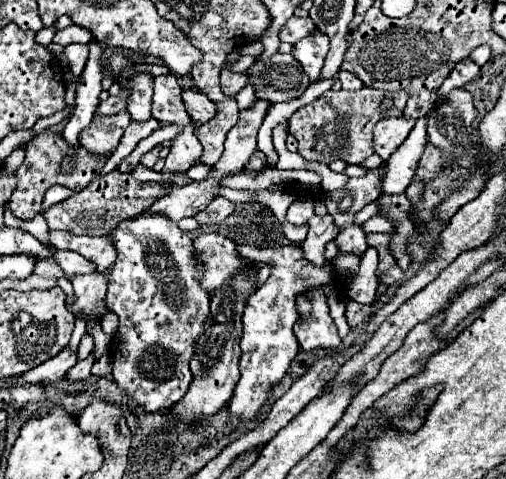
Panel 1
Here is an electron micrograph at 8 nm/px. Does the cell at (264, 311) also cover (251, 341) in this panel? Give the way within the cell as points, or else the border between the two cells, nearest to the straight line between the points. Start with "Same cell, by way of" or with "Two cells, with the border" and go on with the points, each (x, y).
Same cell, by way of (255, 326)

